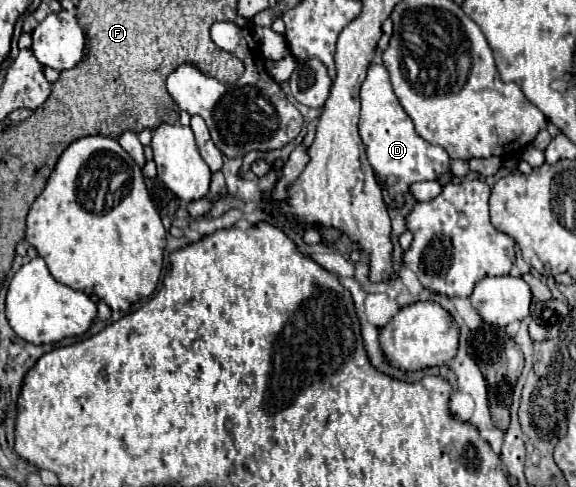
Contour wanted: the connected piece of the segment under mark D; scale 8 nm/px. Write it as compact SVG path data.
M370 65L366 81L360 89L360 99L360 137L366 147L368 161L378 179L386 183L390 195L394 197L394 203L402 205L402 195L408 191L408 183L438 179L438 175L448 171L450 157L442 147L428 143L416 133L412 119L400 107L400 101L392 91L390 77L384 65Z

